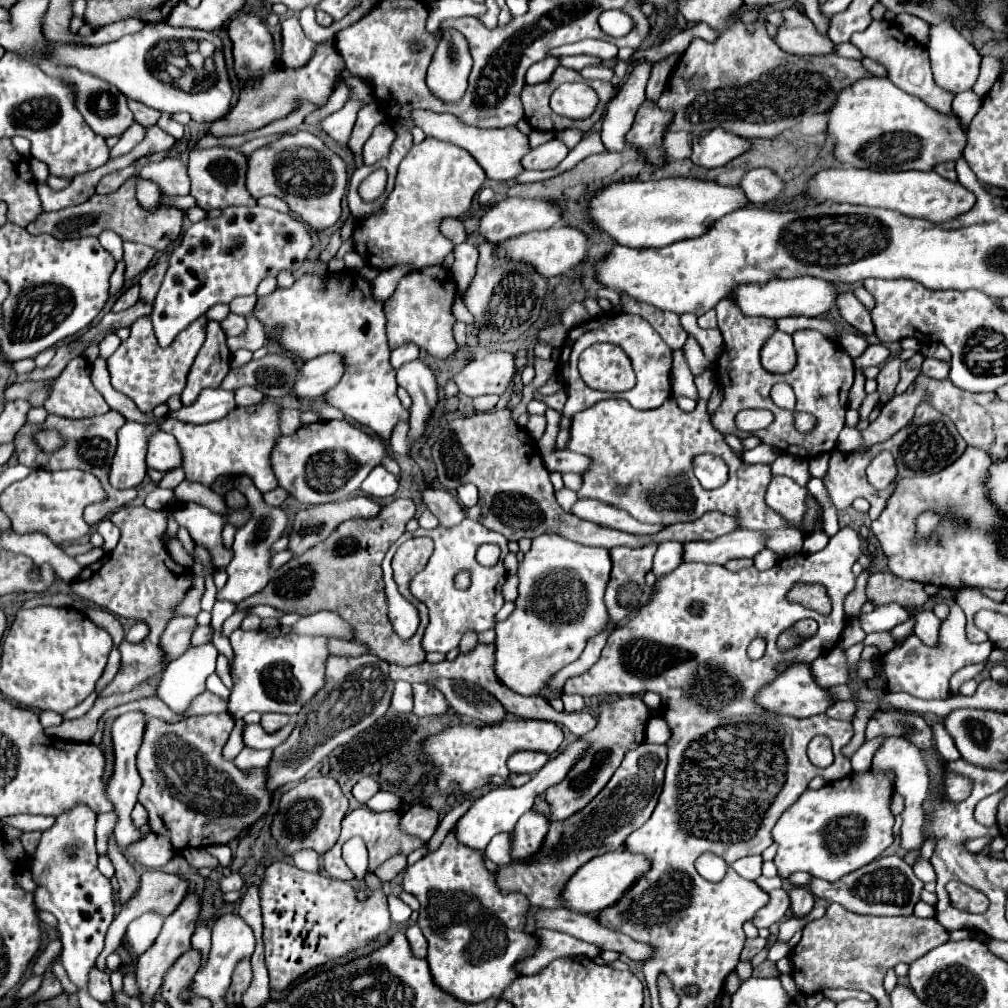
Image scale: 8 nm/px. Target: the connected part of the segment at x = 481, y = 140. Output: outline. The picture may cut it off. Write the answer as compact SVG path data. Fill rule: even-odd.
M413 110L411 112L411 120L415 120L415 124L427 134L433 136L437 140L445 140L445 142L453 142L461 148L465 148L469 154L475 156L477 164L485 170L487 178L491 180L513 180L517 178L523 168L521 168L521 158L529 152L529 140L523 132L519 132L515 126L509 128L477 128L477 126L469 126L465 122L461 122L455 114L437 114L431 110Z

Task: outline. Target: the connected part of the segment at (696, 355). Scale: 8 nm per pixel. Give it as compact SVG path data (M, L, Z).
M689 336L689 340L683 344L681 350L683 350L685 360L687 360L687 364L689 364L689 368L691 368L693 374L699 374L699 372L703 372L709 366L709 360L705 358L699 342L693 336Z

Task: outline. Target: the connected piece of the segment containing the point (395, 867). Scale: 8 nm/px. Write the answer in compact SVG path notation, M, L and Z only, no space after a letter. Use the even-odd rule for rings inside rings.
M393 856L393 858L389 858L385 864L381 864L381 868L377 868L377 876L383 880L383 882L387 882L387 880L393 880L403 868L405 868L405 864L407 864L407 858L405 856Z

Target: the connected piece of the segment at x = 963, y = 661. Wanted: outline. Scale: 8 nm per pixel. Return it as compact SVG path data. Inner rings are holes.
M953 604L949 618L941 624L937 648L929 648L921 644L917 636L909 636L905 642L897 644L893 650L883 655L885 665L879 669L879 677L883 678L883 682L887 684L889 692L907 692L911 696L925 698L925 700L945 700L951 696L949 678L967 664L985 662L991 650L993 650L993 644L989 640L981 644L973 644L965 638L965 614L961 606Z

